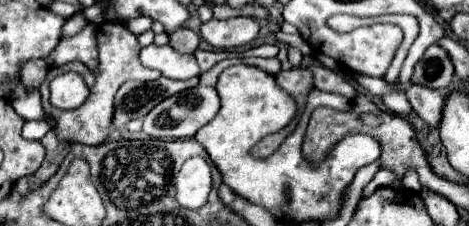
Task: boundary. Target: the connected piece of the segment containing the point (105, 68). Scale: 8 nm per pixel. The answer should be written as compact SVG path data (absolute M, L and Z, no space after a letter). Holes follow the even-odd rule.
M105 22L105 30L99 30L97 34L99 42L99 74L89 72L87 66L81 62L71 62L59 68L51 68L45 82L41 84L41 96L43 96L43 108L57 120L57 130L67 130L67 142L81 142L81 144L101 144L113 130L113 98L119 86L127 80L157 80L161 78L161 72L151 72L139 62L139 40L137 36L121 22ZM65 72L79 72L79 76L85 80L89 88L89 98L73 110L59 110L49 102L49 82L57 74Z

